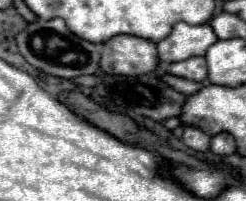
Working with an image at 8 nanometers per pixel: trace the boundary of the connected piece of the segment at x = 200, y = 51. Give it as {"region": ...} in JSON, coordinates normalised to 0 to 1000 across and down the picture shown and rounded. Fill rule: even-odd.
{"region":[[[728,109],[703,129],[703,159],[679,189],[638,209],[638,249],[654,308],[736,308],[776,279],[833,279],[841,239],[874,209],[882,189],[850,119],[776,129]]]}

